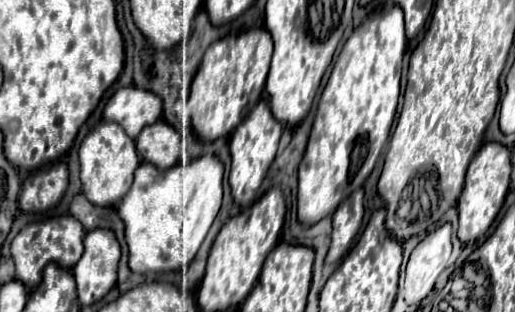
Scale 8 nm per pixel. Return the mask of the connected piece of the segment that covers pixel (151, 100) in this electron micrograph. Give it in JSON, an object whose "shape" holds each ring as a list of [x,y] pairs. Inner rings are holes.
{"shape":[[[135,85],[115,91],[103,111],[103,119],[119,123],[127,135],[131,135],[131,139],[135,139],[143,127],[157,123],[161,115],[163,101],[155,93],[143,91]]]}

